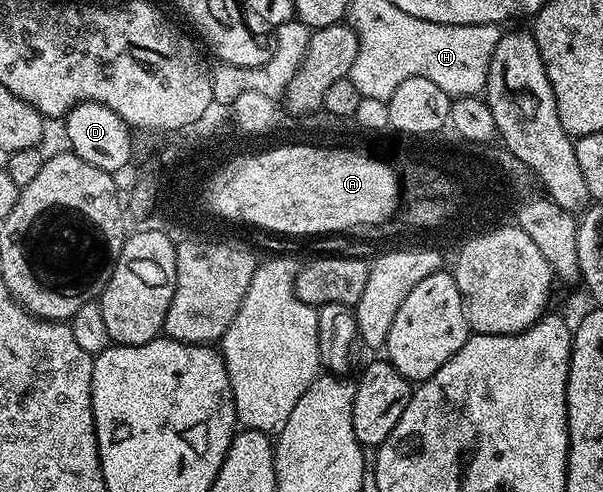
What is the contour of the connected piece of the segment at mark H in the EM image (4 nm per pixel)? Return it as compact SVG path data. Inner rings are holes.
M415 16L405 22L389 22L389 34L377 34L365 42L365 50L355 56L357 82L363 98L388 99L403 80L423 76L435 80L443 92L453 98L472 98L485 88L491 56L499 44L503 30L491 24L435 24Z

